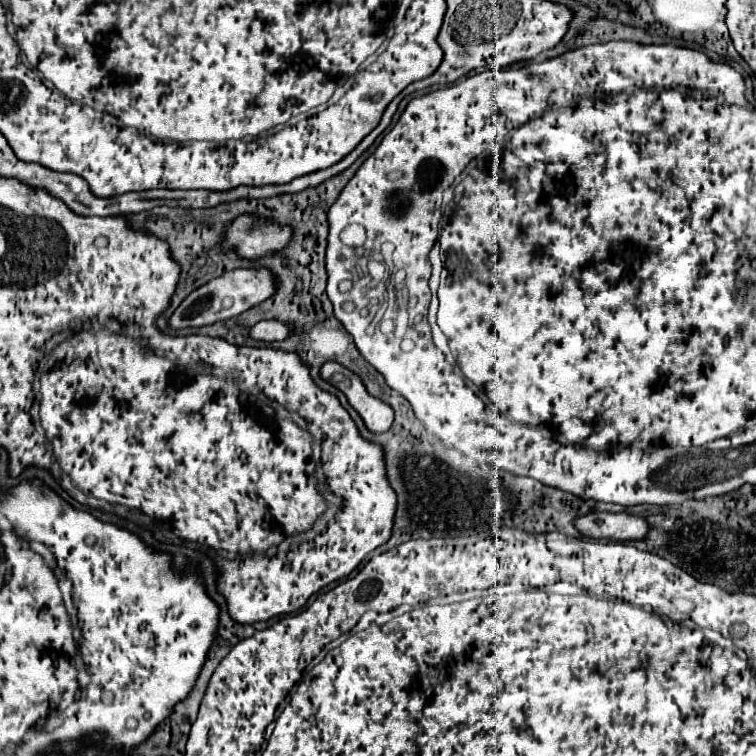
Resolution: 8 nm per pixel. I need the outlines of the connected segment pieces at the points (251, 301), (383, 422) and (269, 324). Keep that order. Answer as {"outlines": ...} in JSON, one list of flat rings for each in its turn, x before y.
{"outlines":[[[234,269,224,273,222,277,212,279,210,283,202,285,200,289,192,291,172,313,168,319,168,325,172,329,184,329,184,327,202,327,216,321,226,321,230,317,236,317,250,307,256,307,264,299,268,299,276,291,276,281,270,275,268,269]],[[330,361,320,367,320,375,322,379,330,381,334,387,338,387,346,395,348,403,358,411,368,431,384,433,390,429,394,421,394,411,384,401,372,397,352,371]],[[258,321,250,329,250,337,256,341,282,341,288,337,288,327,282,325,280,321]]]}

